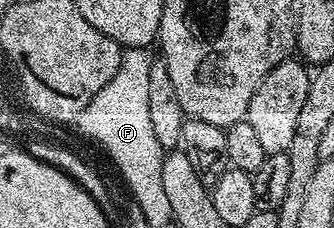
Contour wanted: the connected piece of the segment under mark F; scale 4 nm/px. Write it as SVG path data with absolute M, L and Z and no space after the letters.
M124 49L118 71L80 112L84 130L100 138L111 150L115 172L124 176L129 194L133 191L160 191L162 188L162 163L166 151L158 139L154 139L154 130L150 127L147 94L151 62L148 55L143 49Z

